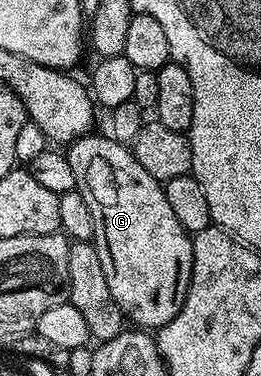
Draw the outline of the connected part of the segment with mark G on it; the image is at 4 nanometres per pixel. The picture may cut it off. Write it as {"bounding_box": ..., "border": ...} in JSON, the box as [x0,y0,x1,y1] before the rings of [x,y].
{"bounding_box":[66,135,193,331],"border":[[[110,135],[95,136],[78,137],[66,146],[69,167],[73,167],[75,188],[93,214],[93,244],[97,255],[101,255],[101,268],[105,270],[105,279],[109,282],[109,295],[113,295],[128,322],[144,330],[155,331],[181,311],[193,271],[192,234],[185,232],[181,223],[177,223],[169,207],[169,199],[165,199],[163,185],[153,179],[141,163],[137,163],[134,152]]]}

